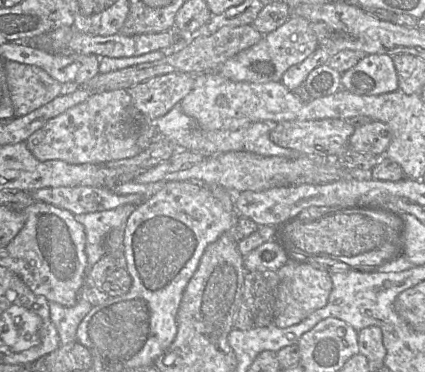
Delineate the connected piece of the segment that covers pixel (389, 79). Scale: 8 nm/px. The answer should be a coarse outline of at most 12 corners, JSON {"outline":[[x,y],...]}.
{"outline":[[367,54],[342,74],[359,96],[399,90],[387,54]]}

